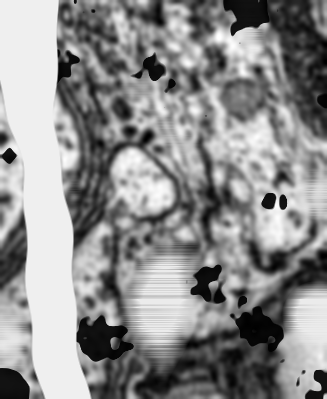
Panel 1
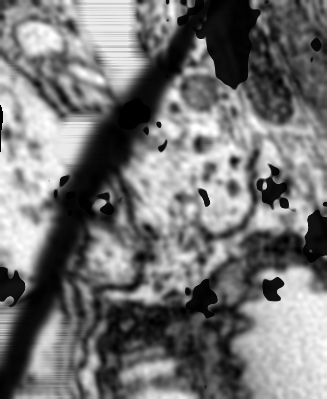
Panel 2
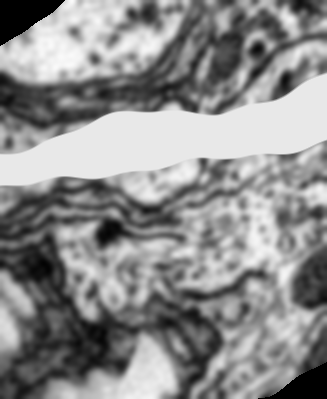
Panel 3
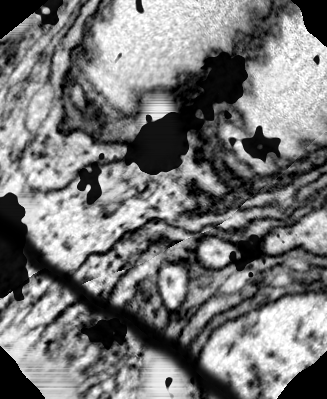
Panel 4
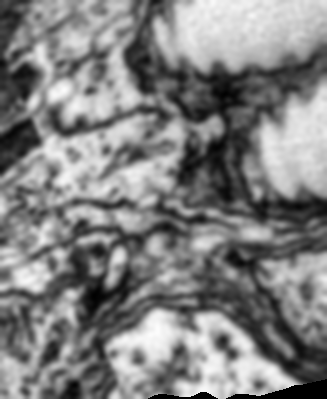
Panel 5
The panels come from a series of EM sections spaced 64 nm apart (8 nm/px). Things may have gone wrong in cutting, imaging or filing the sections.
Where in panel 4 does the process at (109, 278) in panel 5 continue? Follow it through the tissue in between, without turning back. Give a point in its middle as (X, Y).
(172, 279)

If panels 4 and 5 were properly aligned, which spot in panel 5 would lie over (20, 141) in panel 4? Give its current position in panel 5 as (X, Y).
(88, 50)

